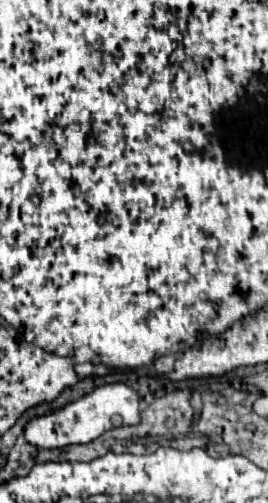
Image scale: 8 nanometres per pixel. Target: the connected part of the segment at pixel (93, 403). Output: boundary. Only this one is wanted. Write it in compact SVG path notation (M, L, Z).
M111 383L97 387L95 391L83 395L73 403L67 403L45 415L33 417L31 421L25 423L23 437L27 439L27 443L41 449L61 449L71 443L89 443L113 427L137 425L137 423L139 423L139 395L125 383Z

